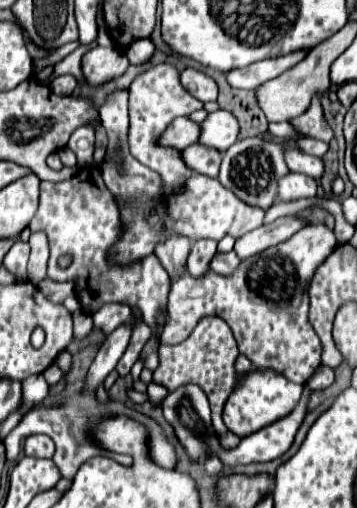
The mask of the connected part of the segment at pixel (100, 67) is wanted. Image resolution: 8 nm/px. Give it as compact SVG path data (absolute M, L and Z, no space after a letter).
M96 48L84 54L82 58L82 70L88 82L92 82L92 86L100 86L106 84L118 76L122 76L128 68L128 58L124 52L116 50L116 48Z

